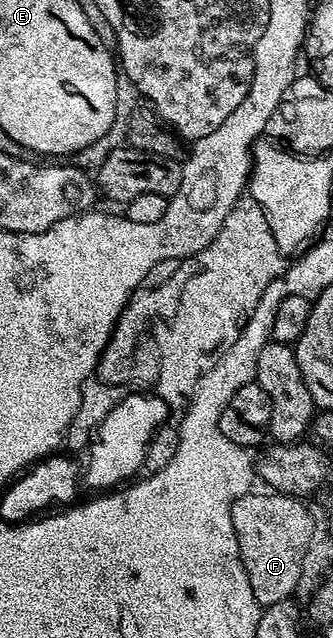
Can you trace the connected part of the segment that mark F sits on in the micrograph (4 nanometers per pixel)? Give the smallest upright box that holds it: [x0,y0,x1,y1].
[231,493,315,608]

